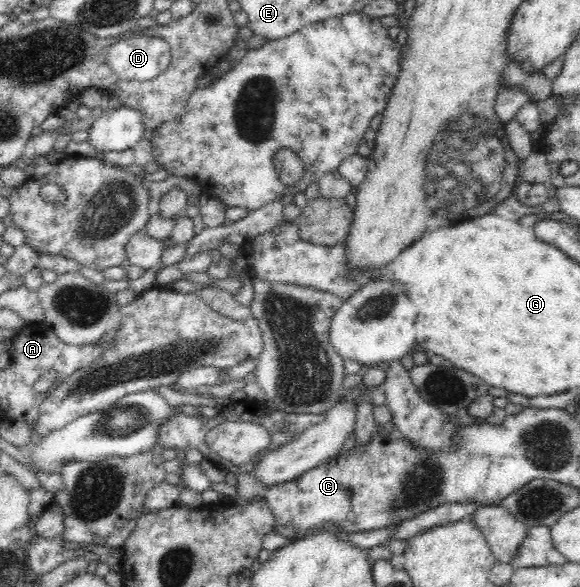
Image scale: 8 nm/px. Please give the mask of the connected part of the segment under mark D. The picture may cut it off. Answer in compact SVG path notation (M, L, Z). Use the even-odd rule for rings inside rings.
M130 35L107 49L107 62L121 80L154 79L171 61L168 42L159 37Z

